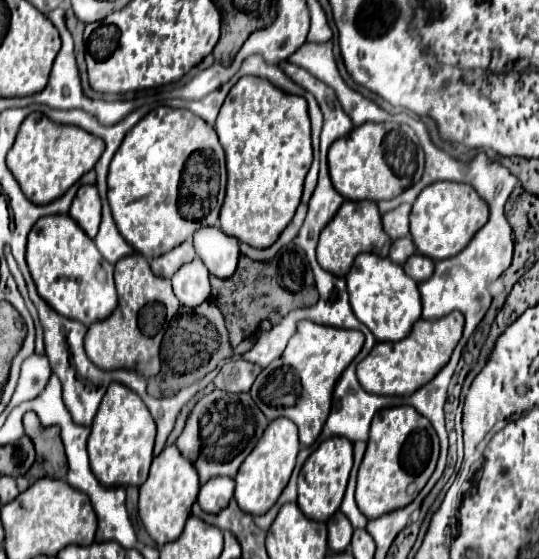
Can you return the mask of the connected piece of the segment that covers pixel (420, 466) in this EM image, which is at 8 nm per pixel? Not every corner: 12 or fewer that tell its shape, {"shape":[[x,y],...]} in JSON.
{"shape":[[412,406],[372,418],[356,502],[366,518],[408,506],[438,436]]}

